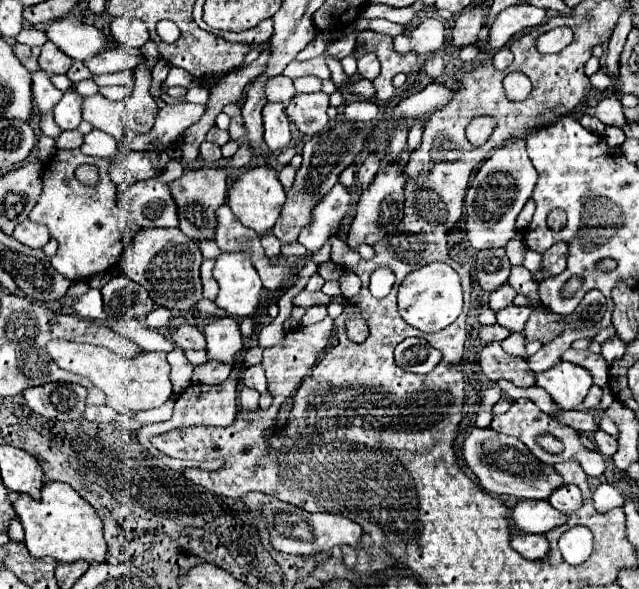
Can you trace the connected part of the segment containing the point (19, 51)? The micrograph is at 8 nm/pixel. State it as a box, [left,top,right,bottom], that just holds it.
[14,43,40,73]

